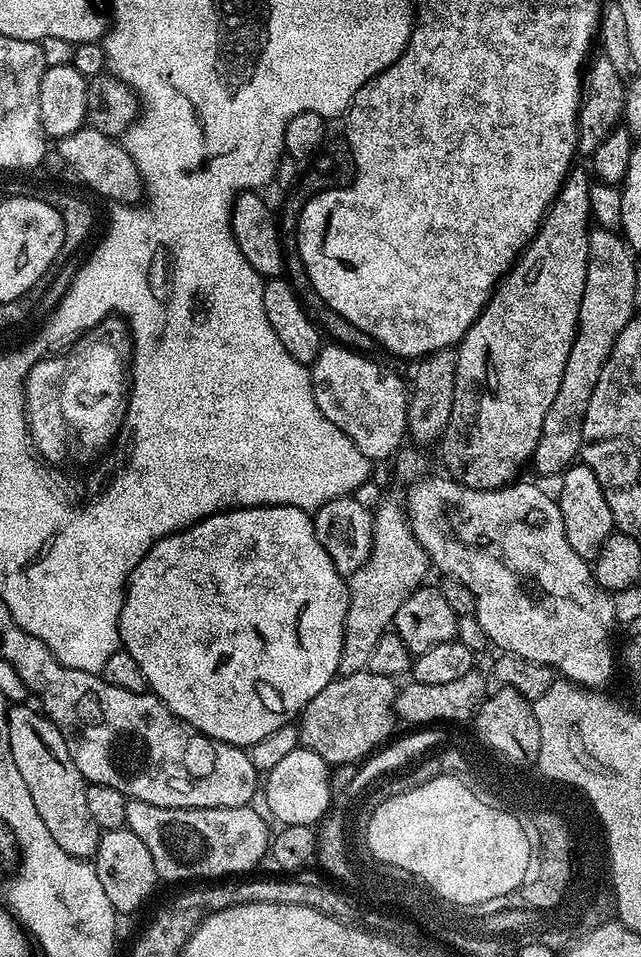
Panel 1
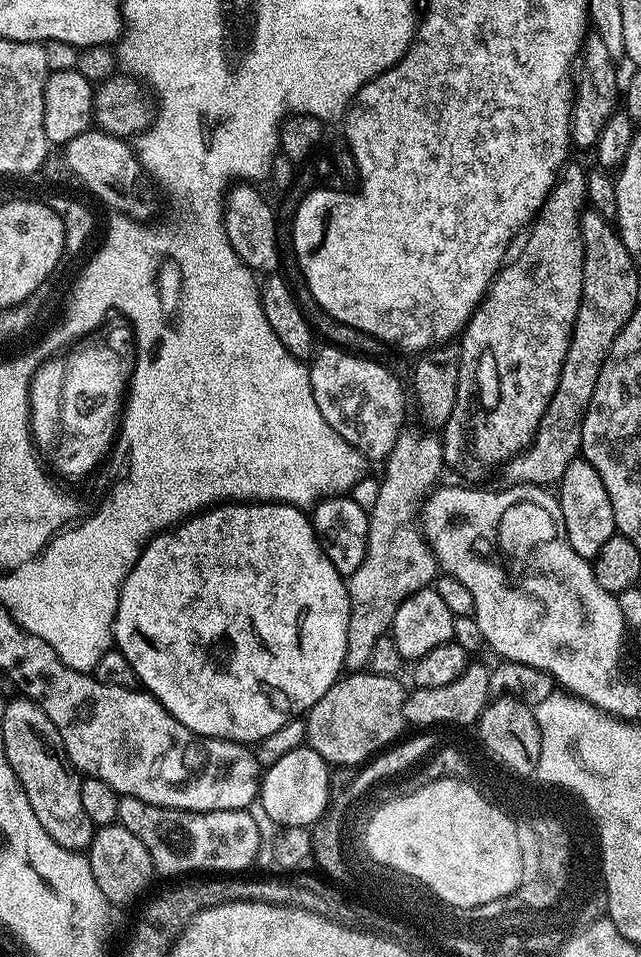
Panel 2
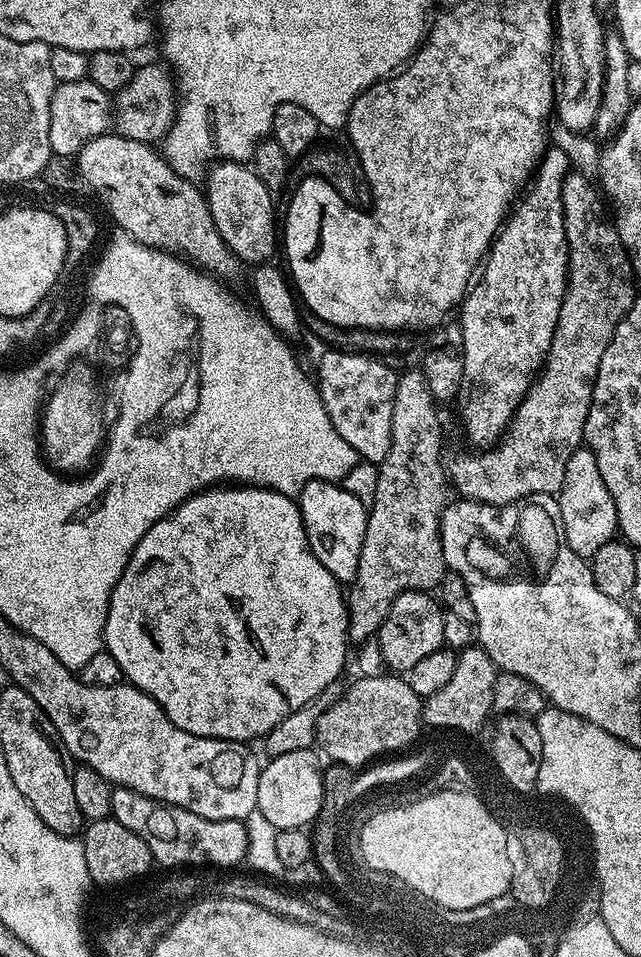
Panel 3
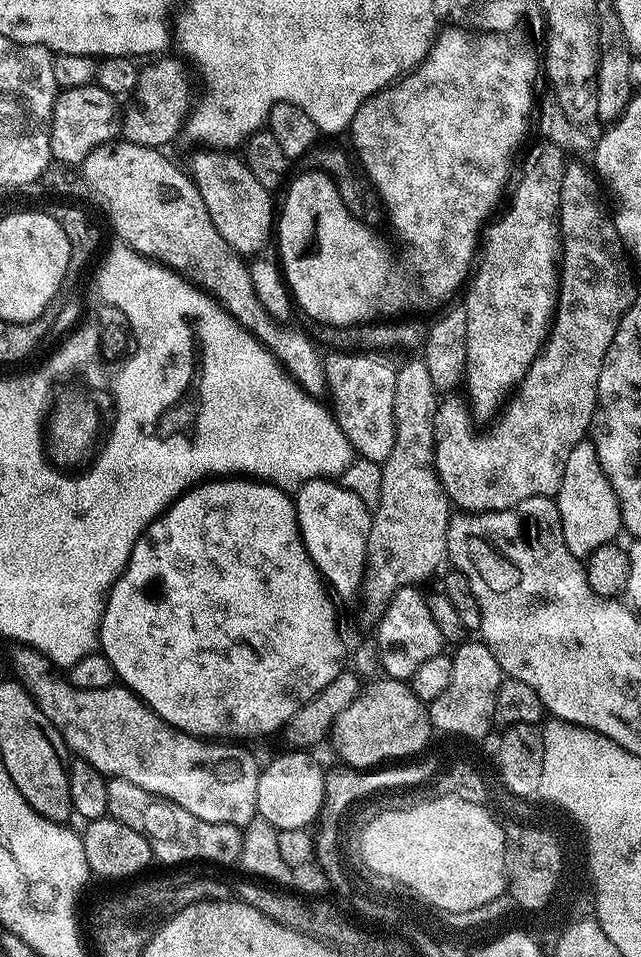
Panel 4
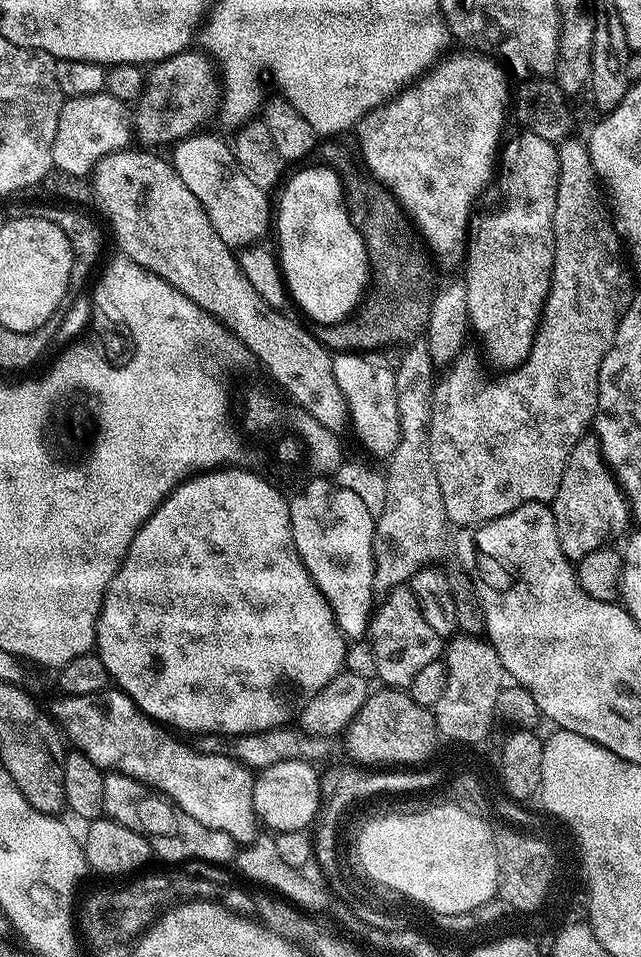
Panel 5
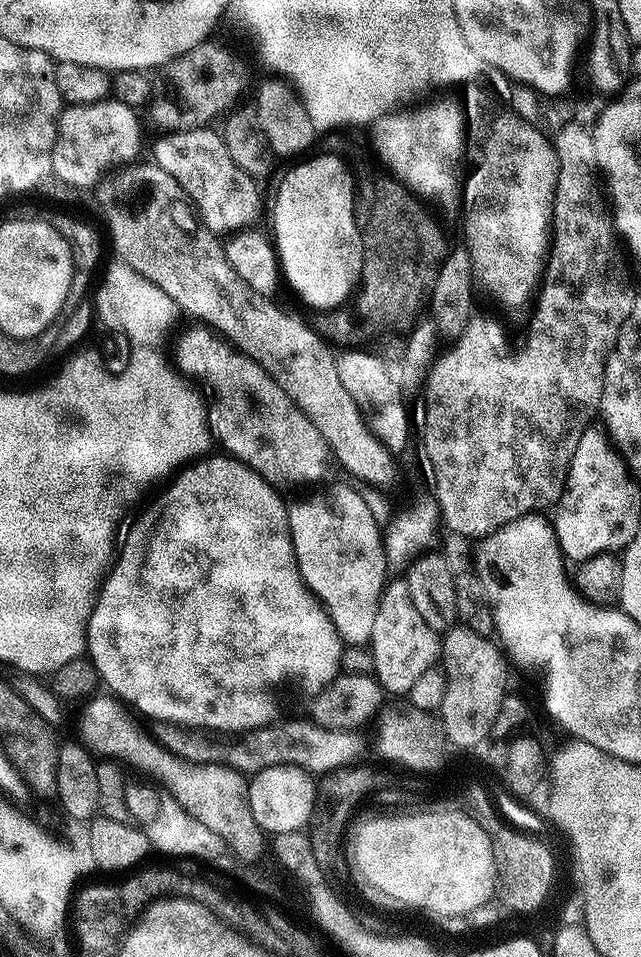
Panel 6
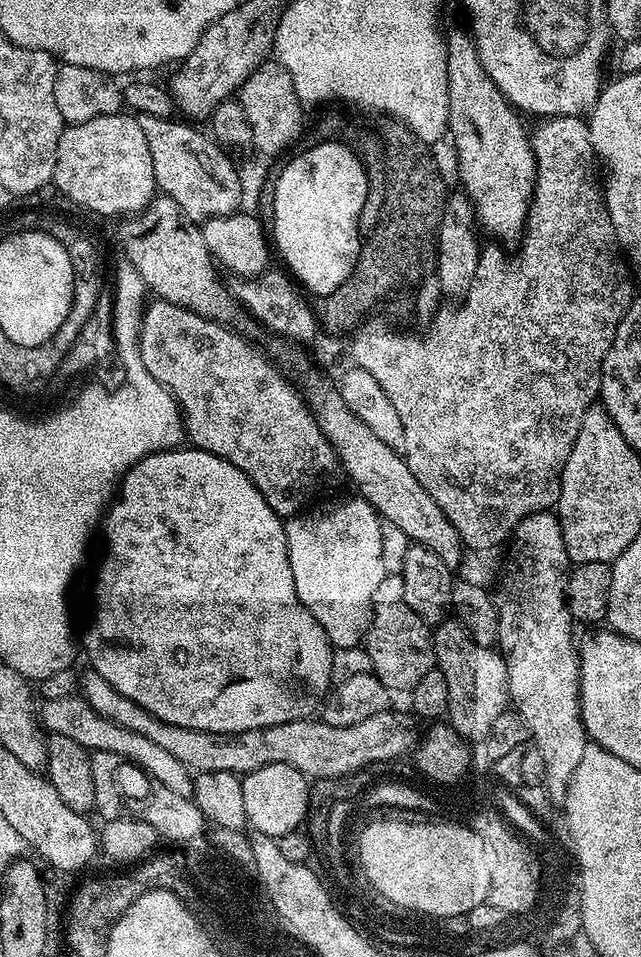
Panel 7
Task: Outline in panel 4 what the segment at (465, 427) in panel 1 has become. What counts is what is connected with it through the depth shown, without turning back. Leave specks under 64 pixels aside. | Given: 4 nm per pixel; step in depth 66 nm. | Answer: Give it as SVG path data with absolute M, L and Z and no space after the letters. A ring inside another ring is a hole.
M536 142L524 156L520 181L512 192L512 205L509 206L508 213L500 217L497 215L483 229L482 239L478 244L479 263L475 265L474 275L467 285L464 297L468 335L466 385L468 384L469 394L476 400L498 400L504 391L506 394L519 385L547 339L556 308L556 293L560 290L559 262L562 253L558 217L565 163L564 149L556 144Z

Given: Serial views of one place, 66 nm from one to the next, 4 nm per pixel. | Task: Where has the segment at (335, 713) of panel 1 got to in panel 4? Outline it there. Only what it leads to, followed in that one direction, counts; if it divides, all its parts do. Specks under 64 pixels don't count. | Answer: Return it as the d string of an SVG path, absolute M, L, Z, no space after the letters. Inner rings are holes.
M377 678L361 691L355 701L346 708L337 718L330 733L330 741L336 747L339 758L350 768L372 770L385 762L404 762L409 758L416 758L419 753L431 742L434 737L432 720L428 716L428 705L423 704L411 687L402 680L390 680L387 678Z

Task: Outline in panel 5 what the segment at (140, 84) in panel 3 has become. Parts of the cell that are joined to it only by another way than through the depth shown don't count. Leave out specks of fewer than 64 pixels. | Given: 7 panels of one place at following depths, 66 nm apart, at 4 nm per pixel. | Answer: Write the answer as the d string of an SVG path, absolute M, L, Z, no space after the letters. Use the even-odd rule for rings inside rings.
M185 50L174 54L170 58L159 61L147 69L146 79L144 81L144 90L140 95L140 99L134 104L134 136L137 141L141 140L141 145L144 146L156 146L152 144L165 144L165 146L171 146L176 143L177 140L184 140L186 137L193 135L208 119L211 118L222 104L222 80L218 75L217 65L214 63L213 57L209 55L207 51L199 50L200 52L192 52L193 50Z

